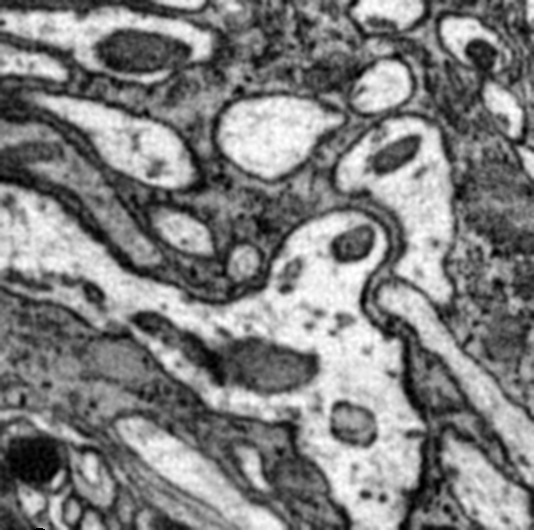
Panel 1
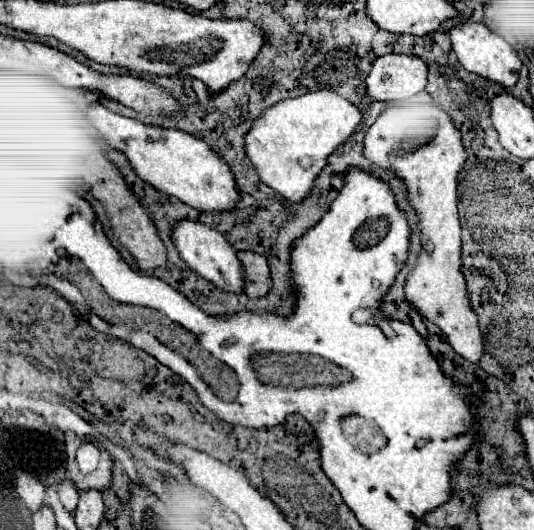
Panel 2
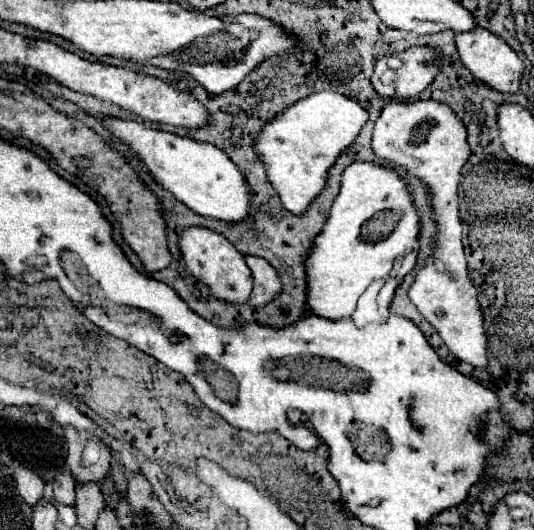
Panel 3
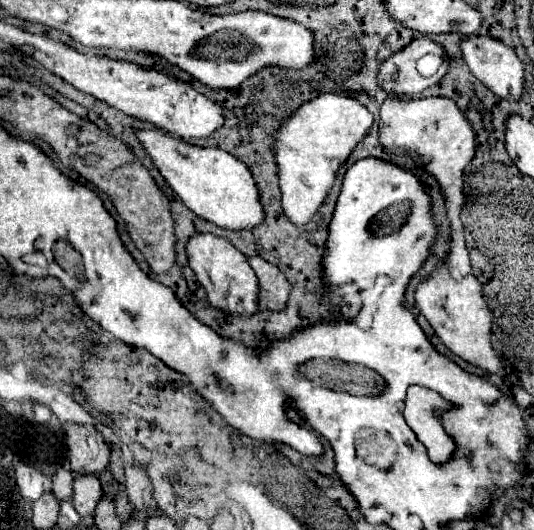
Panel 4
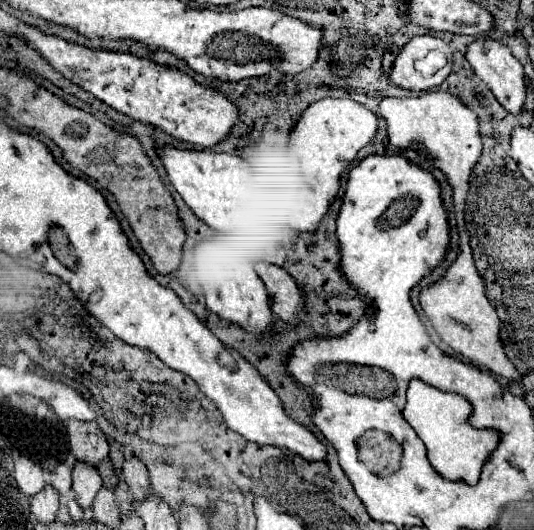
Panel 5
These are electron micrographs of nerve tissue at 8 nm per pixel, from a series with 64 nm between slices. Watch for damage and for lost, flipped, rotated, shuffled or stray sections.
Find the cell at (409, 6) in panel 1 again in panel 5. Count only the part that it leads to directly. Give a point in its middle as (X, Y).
(442, 12)

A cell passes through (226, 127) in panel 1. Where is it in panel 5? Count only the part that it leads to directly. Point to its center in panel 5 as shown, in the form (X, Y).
(333, 131)

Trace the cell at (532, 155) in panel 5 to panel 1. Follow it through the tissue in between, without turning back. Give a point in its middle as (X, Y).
(510, 119)

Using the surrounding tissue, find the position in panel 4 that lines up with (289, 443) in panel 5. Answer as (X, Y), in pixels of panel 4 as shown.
(289, 443)

